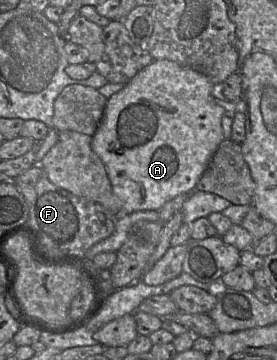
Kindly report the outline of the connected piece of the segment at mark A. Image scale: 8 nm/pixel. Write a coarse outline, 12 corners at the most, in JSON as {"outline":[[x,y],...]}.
{"outline":[[154,60],[91,148],[122,213],[190,195],[224,140],[212,82]]}

